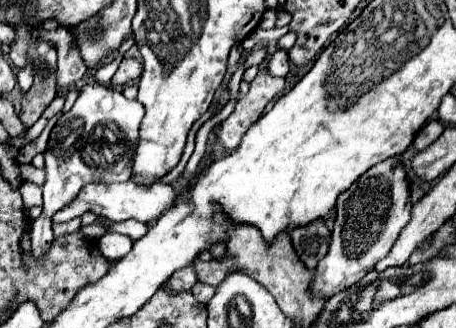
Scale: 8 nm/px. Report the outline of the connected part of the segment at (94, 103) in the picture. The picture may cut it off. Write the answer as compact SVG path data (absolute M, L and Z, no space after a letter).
M89 83L79 91L79 97L69 113L63 113L51 129L45 169L47 181L43 185L43 213L32 221L32 256L41 260L51 246L54 235L51 215L69 205L77 193L89 183L123 183L133 175L133 157L139 143L139 125L145 107L139 101L125 99L123 93L107 89L99 83Z

